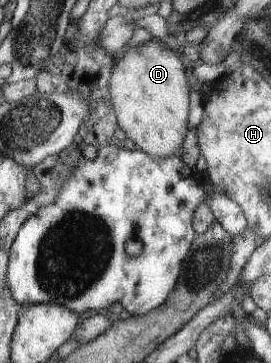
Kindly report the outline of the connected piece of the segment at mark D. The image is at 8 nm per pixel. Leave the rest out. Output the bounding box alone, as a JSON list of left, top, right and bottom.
[108,38,189,157]

